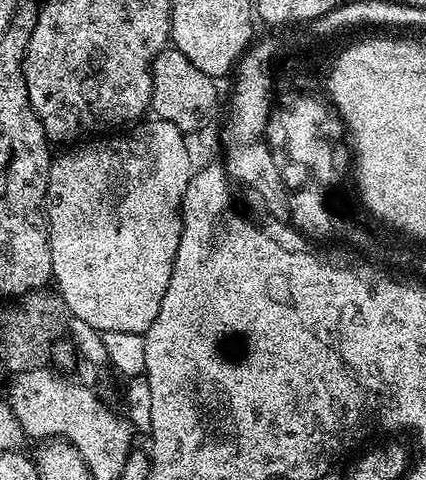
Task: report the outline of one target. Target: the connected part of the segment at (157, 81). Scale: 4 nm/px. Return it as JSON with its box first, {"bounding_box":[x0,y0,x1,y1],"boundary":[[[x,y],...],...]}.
{"bounding_box":[151,48,219,136],"boundary":[[[168,48],[151,61],[151,79],[153,80],[153,96],[151,110],[160,122],[177,124],[184,135],[192,136],[203,130],[219,114],[219,90],[216,79],[210,78],[189,56],[181,51]]]}

